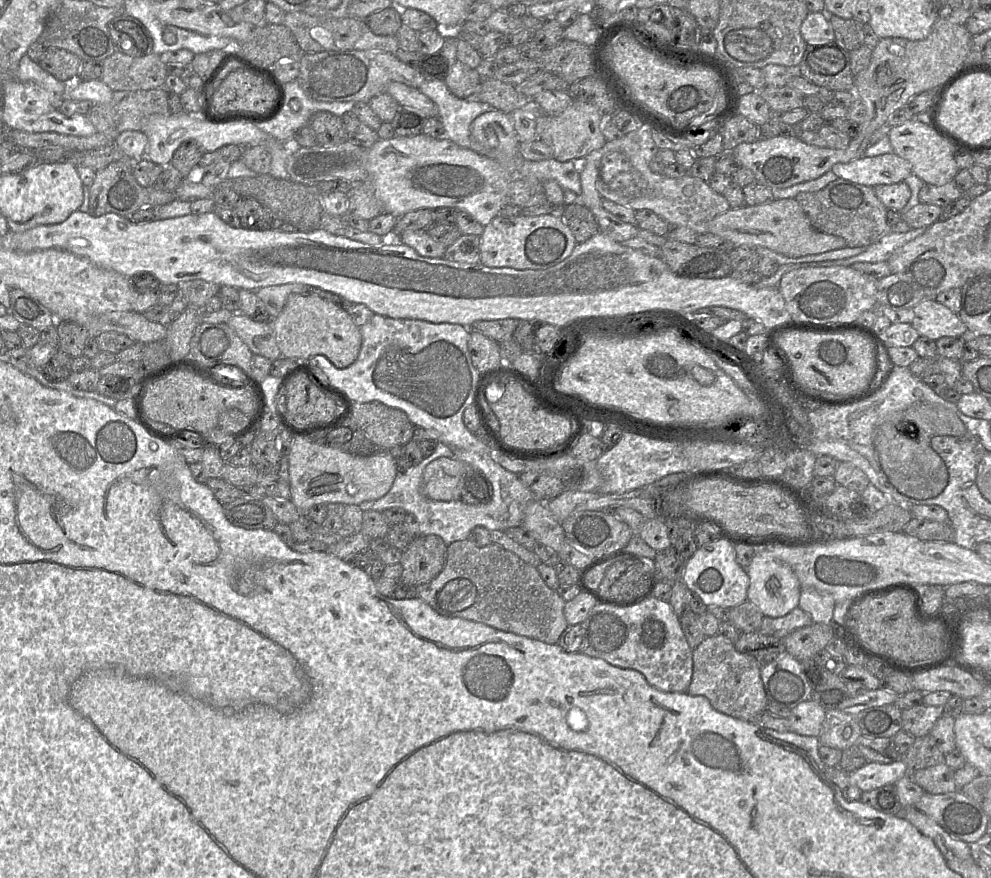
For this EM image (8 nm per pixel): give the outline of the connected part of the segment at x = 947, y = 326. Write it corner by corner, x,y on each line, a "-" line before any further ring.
923,300
913,307
913,328
922,337
938,340
942,337
960,337
966,339
968,329
958,314
936,300

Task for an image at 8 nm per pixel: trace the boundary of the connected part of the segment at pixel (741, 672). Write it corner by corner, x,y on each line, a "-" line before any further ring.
721,635
705,637
692,653
692,678
686,692
705,697
716,711
739,720
755,721
765,713
768,700
761,680
761,666
754,657
737,651
734,643

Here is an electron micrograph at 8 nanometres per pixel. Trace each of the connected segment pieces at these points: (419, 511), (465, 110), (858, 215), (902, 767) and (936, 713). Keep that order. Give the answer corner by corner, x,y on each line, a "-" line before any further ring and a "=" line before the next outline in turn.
438,442
434,452
422,459
417,465
411,466
405,472
398,472
389,492
383,497
359,504
360,508
383,512
390,508
401,508
416,517
421,535
437,535
443,539
446,545
459,540
469,538
470,532
475,527
485,527
489,531
506,531
508,528
521,526
524,518
524,510
533,495
521,482
519,475
512,473
494,460
490,460
490,466
481,471
485,476
489,475
489,481
493,488
492,500
487,504
471,505
460,500
437,501
431,500
420,493
420,484
426,466
439,457
454,458
453,449
=
425,80
419,90
437,105
437,118
444,126
447,139
485,155
473,140
470,126
478,116
494,110
492,106
476,98
461,99
455,96
443,80
=
831,170
822,176
787,188
772,189
774,199
795,198
816,230
840,236
847,246
819,254
791,258
765,247
755,247
761,256
767,256
779,265
802,264
830,260
846,259
862,253
866,247
879,241
891,232
887,221
887,208
878,199
874,188
857,184
837,177
=
903,759
891,763
867,762
863,767
848,773
850,782
862,792
887,785
894,785
904,776
909,775
909,768
=
923,704
902,710
902,730
915,738
924,737
942,715
942,707

